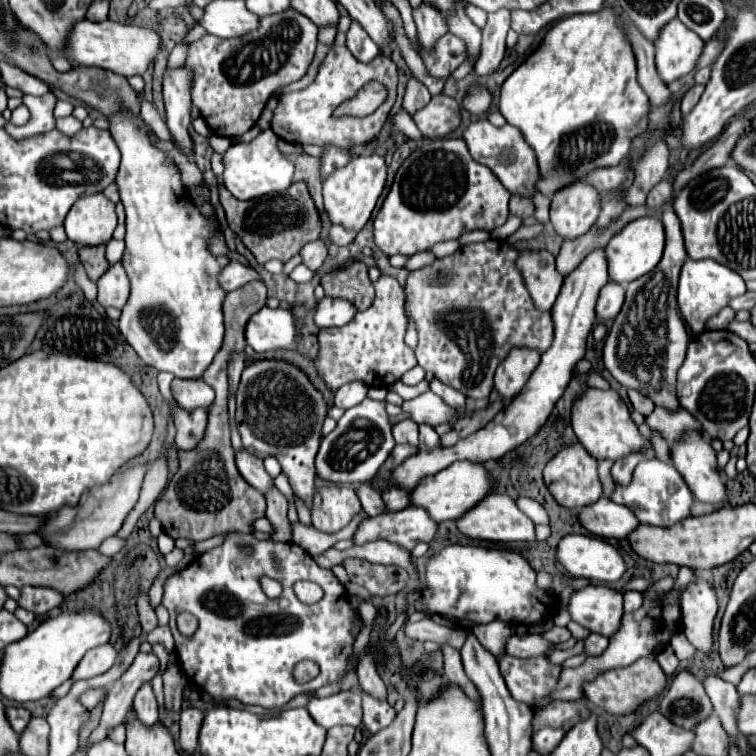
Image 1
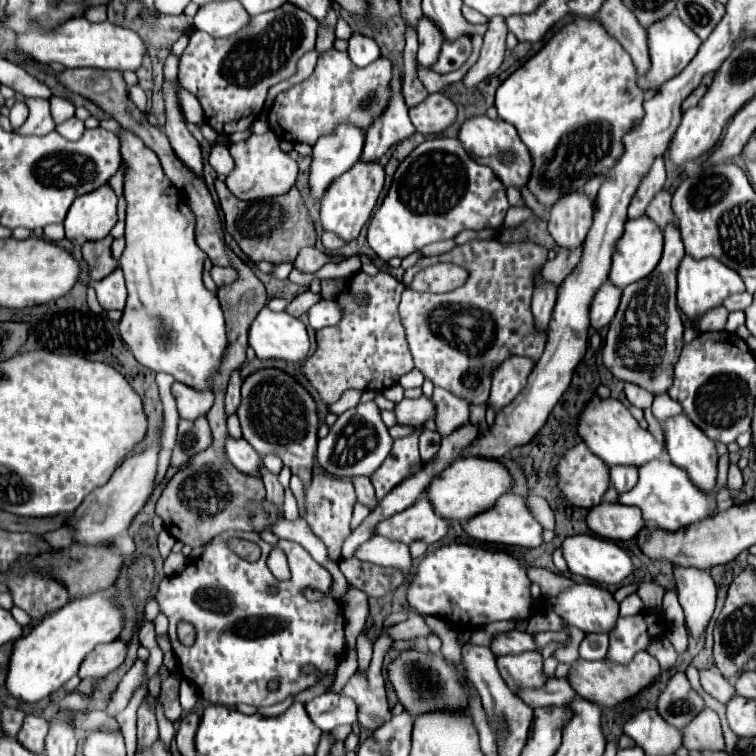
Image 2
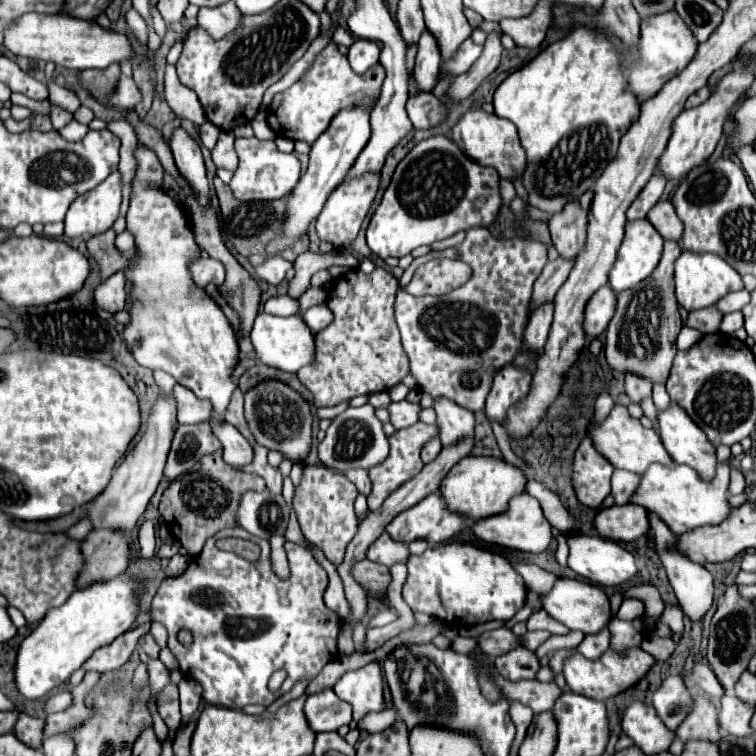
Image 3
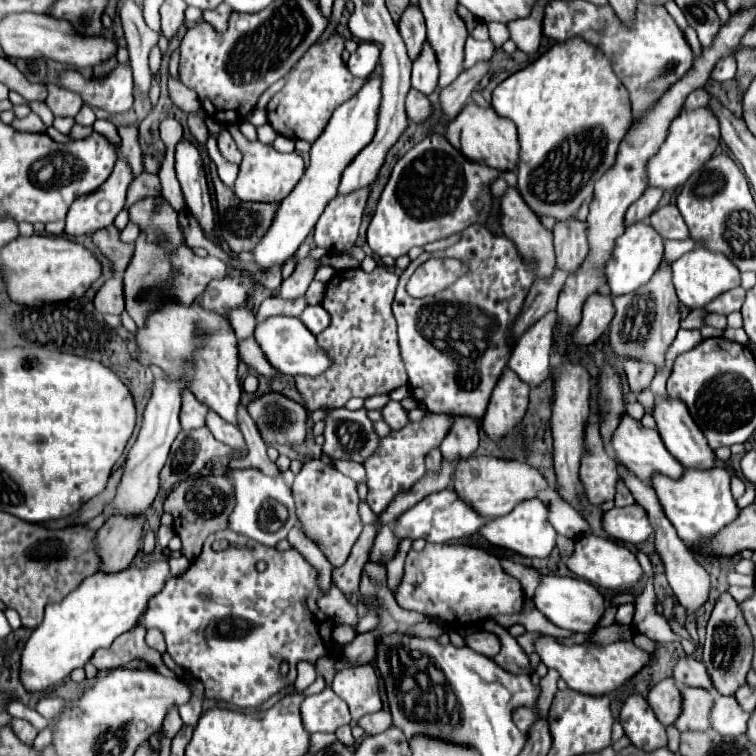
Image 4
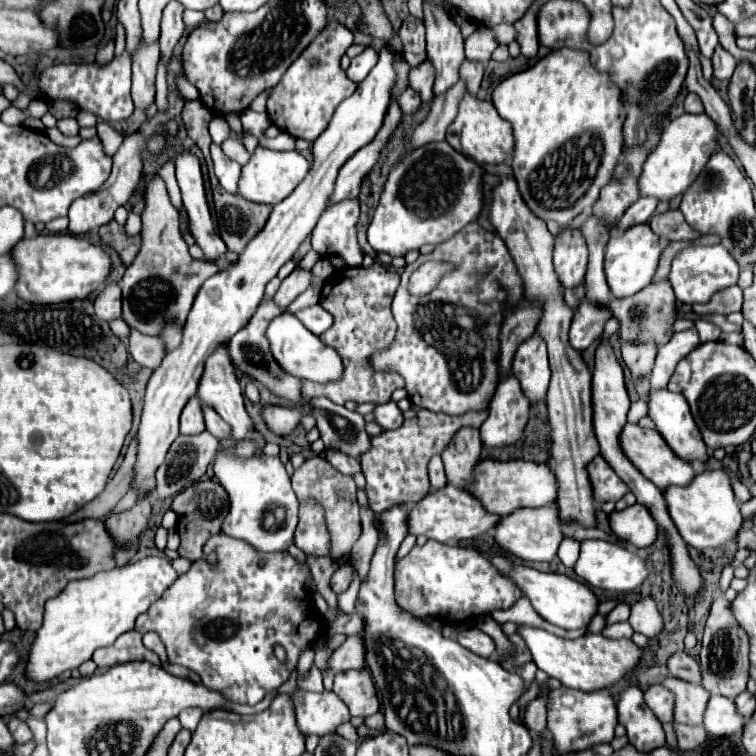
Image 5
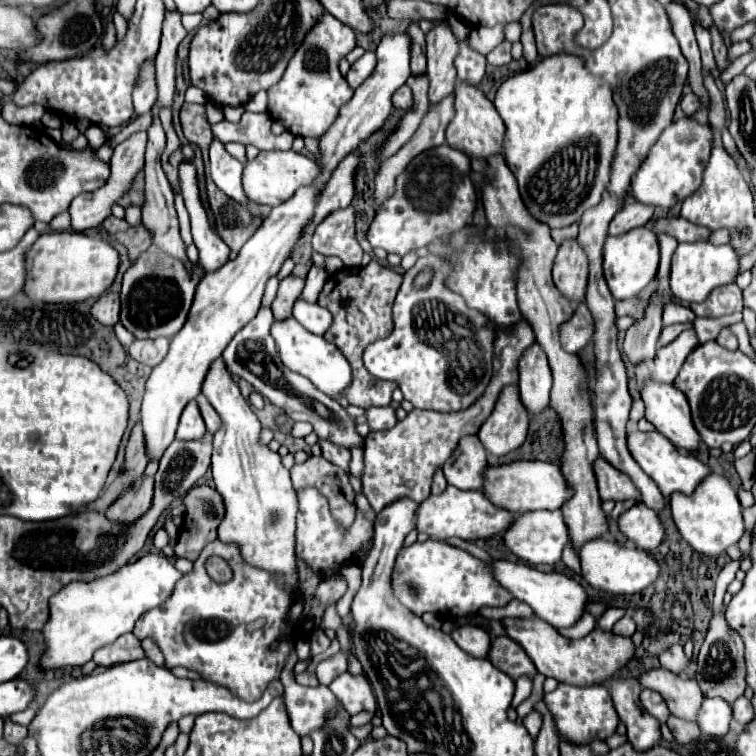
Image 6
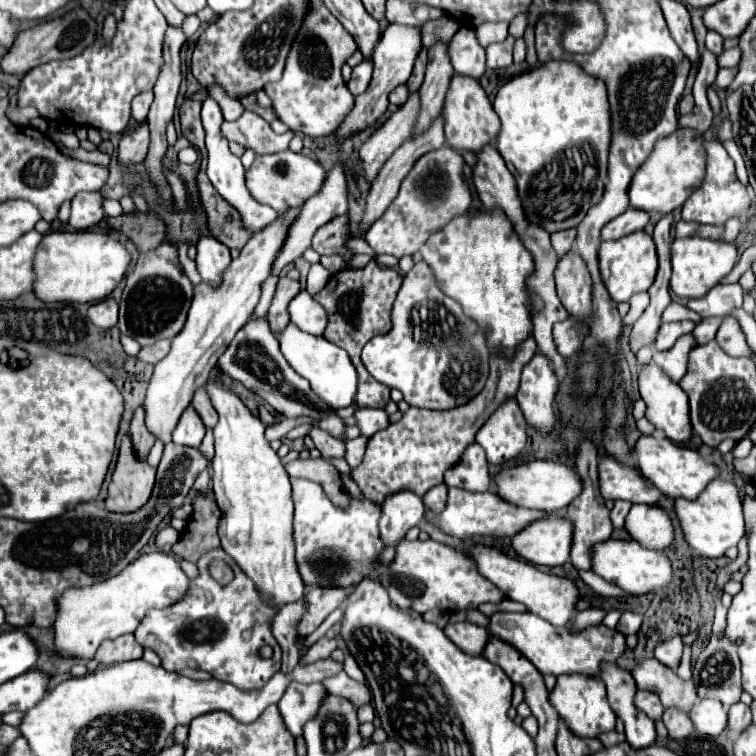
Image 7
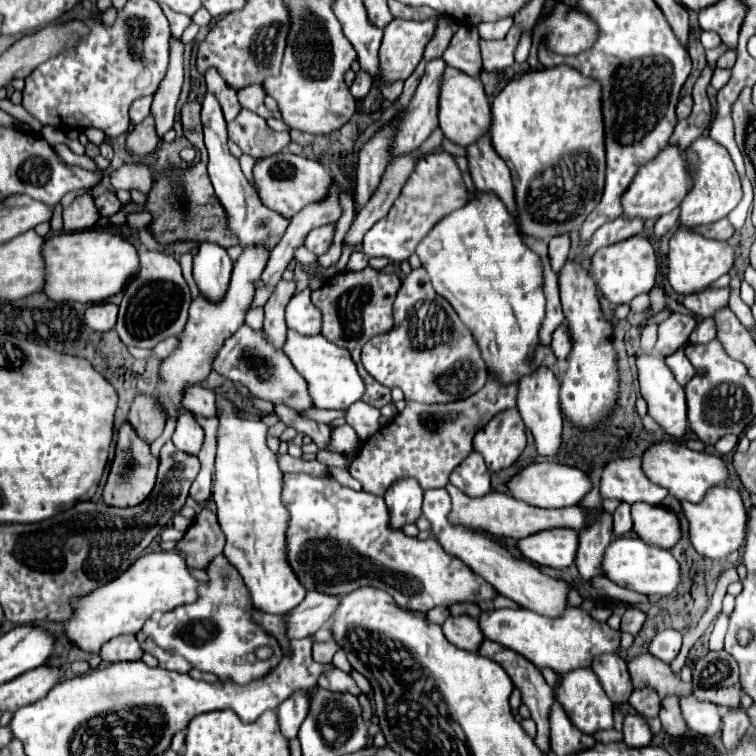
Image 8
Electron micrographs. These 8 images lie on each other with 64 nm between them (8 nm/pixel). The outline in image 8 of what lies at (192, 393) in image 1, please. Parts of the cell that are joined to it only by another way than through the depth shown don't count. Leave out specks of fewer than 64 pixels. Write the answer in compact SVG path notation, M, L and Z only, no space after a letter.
M188 410L184 414L180 414L180 418L176 422L176 430L172 434L174 446L184 452L198 454L198 450L202 448L202 440L204 440L204 430L196 422L196 416Z

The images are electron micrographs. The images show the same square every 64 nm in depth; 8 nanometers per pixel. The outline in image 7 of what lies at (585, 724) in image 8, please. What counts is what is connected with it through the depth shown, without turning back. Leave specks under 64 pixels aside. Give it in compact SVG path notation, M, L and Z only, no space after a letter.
M572 674L572 676L558 676L558 682L554 690L548 696L550 704L556 708L560 720L568 724L568 730L574 736L582 738L598 738L602 732L610 732L616 726L616 714L612 712L608 698L606 698L606 688L600 678L586 678L582 674Z

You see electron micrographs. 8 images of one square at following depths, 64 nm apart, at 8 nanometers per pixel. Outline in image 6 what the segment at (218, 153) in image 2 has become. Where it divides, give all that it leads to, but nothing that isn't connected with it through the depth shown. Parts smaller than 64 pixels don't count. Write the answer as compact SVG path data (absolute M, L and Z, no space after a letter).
M228 142L226 143L226 152L230 154L230 156L234 156L236 160L240 160L242 164L246 162L246 150L244 150L244 146L238 142Z

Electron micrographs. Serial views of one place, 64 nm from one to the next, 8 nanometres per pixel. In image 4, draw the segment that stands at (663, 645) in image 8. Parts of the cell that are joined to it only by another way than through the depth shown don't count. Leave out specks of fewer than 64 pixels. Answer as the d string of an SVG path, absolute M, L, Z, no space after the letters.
M682 658L676 668L674 668L674 680L678 684L684 684L684 686L696 686L696 688L704 688L708 692L716 692L714 686L712 686L712 680L710 680L710 674L706 670L706 666L694 658Z

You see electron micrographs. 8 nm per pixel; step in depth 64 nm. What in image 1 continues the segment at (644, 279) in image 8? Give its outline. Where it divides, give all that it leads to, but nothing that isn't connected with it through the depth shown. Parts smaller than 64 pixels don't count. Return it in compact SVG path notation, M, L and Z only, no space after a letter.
M644 216L644 218L632 220L632 224L626 224L606 246L606 260L608 260L610 280L626 286L632 280L648 274L660 262L662 250L664 250L662 220L656 220L654 216Z

